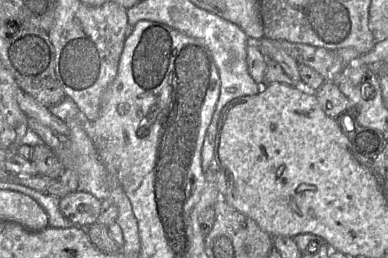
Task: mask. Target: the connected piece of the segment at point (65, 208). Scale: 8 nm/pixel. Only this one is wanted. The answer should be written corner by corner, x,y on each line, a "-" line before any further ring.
83,190
69,193
59,201
59,208
73,226
86,228
97,222
101,201

